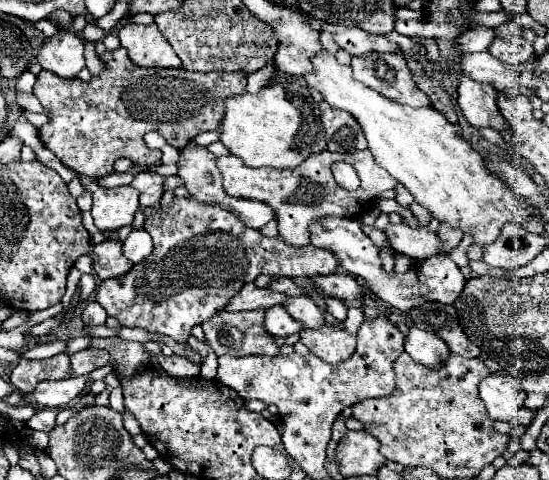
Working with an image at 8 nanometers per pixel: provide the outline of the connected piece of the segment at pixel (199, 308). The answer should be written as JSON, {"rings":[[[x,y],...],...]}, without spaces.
{"rings":[[[174,197],[168,207],[154,207],[152,215],[144,221],[144,229],[154,235],[154,251],[144,261],[136,263],[126,275],[106,279],[96,291],[96,301],[110,317],[116,317],[124,327],[142,327],[150,333],[166,335],[174,341],[186,343],[194,325],[208,321],[214,313],[226,307],[226,301],[238,293],[246,283],[258,275],[270,277],[316,277],[338,271],[338,259],[326,251],[308,245],[306,249],[290,249],[282,245],[282,237],[268,239],[260,231],[246,227],[240,217],[222,209],[220,205],[204,205],[196,199]]]}

